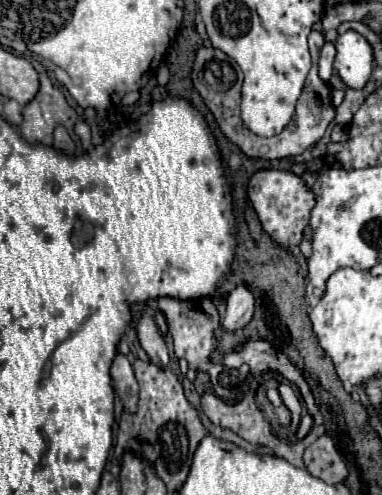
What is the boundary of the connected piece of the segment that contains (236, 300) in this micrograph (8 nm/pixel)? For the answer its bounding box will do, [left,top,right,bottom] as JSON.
[223,285,255,331]

